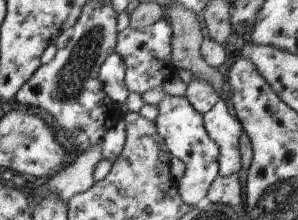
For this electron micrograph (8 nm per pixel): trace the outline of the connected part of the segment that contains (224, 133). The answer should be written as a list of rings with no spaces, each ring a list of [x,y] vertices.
[[[220,98],[212,110],[203,114],[203,123],[220,150],[219,175],[240,174],[242,162],[239,142],[243,128],[240,121],[228,112],[224,98]]]

